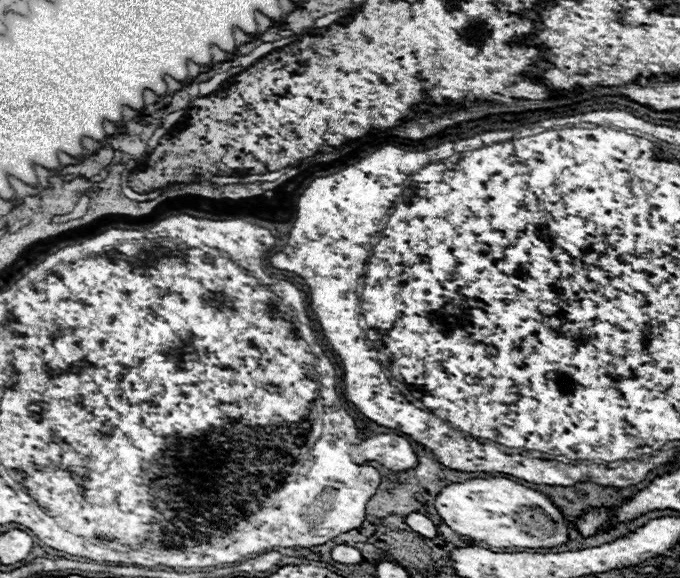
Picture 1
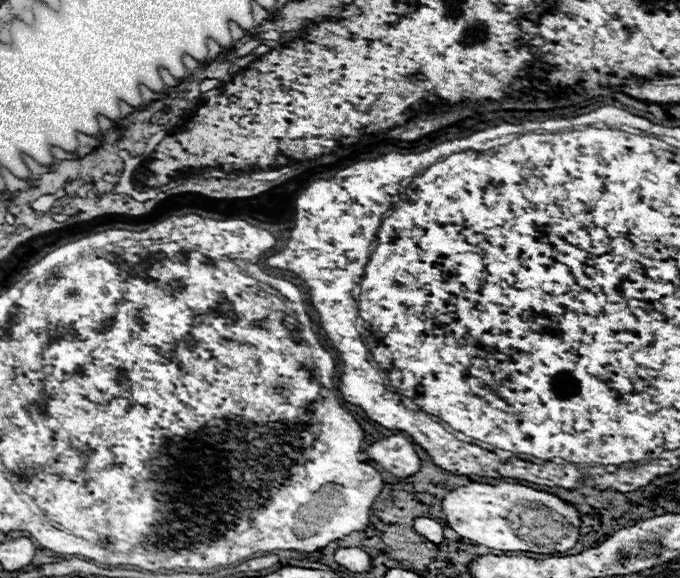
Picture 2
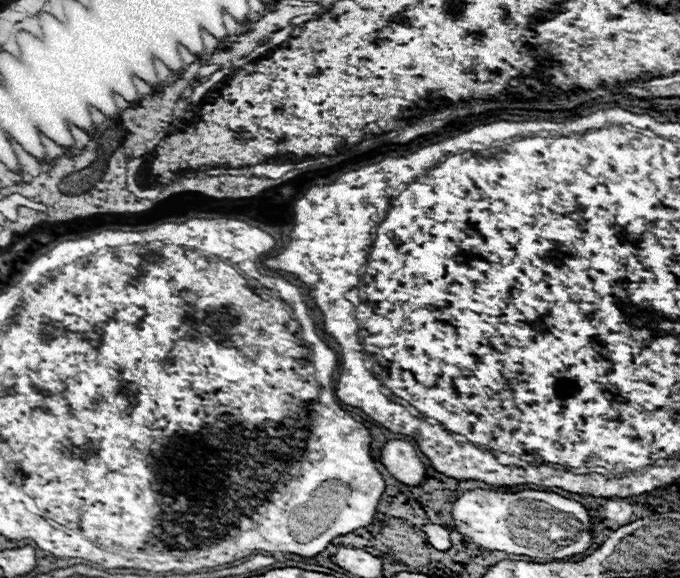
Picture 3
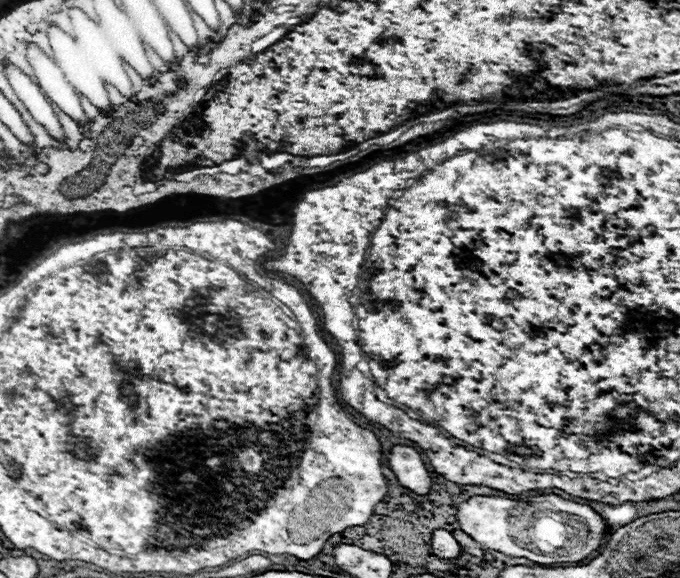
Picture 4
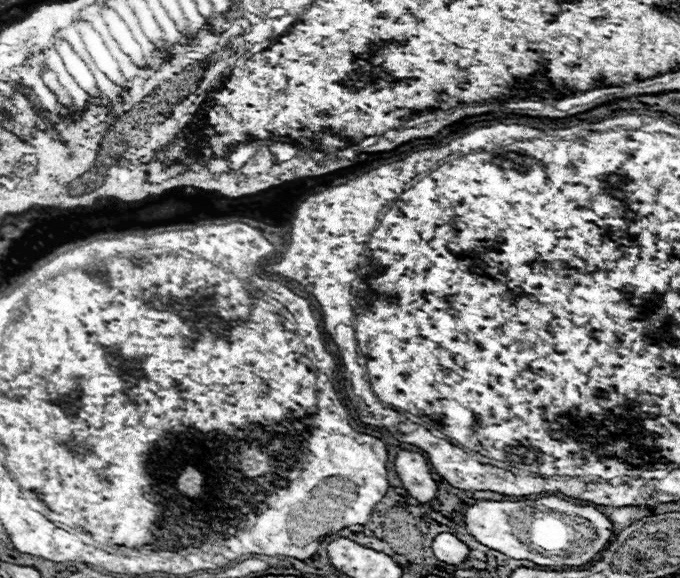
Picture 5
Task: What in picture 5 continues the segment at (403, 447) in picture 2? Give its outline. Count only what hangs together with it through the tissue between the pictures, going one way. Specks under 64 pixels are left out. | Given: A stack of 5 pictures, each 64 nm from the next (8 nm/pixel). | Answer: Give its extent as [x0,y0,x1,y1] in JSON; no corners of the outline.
[394,450,436,502]

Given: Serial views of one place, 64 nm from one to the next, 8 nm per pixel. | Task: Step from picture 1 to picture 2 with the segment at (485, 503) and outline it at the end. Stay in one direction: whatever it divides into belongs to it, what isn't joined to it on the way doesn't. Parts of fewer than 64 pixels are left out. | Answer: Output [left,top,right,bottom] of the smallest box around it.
[442,480,580,554]

